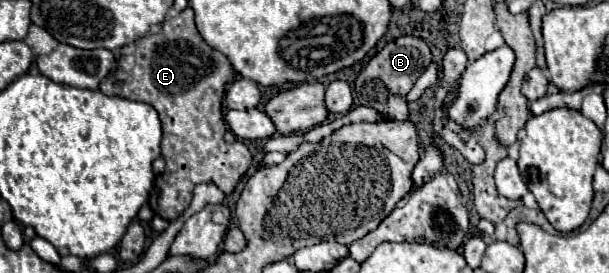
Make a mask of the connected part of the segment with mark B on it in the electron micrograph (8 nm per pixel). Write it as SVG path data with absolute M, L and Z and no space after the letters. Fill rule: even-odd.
M400 36L396 40L390 40L378 54L374 54L364 70L358 74L354 82L356 98L360 104L370 106L386 114L390 120L398 122L408 122L408 102L406 94L412 90L416 78L426 72L428 64L432 62L432 54L428 44L422 38L416 36Z

